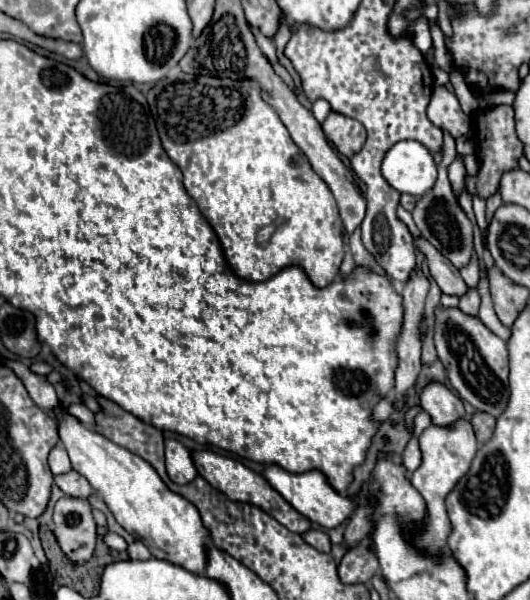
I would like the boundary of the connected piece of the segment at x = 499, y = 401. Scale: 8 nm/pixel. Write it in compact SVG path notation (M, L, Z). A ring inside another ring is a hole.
M438 305L434 311L434 345L456 393L472 407L492 417L502 415L510 397L510 365L506 343L496 337L478 317L466 315L458 307Z

